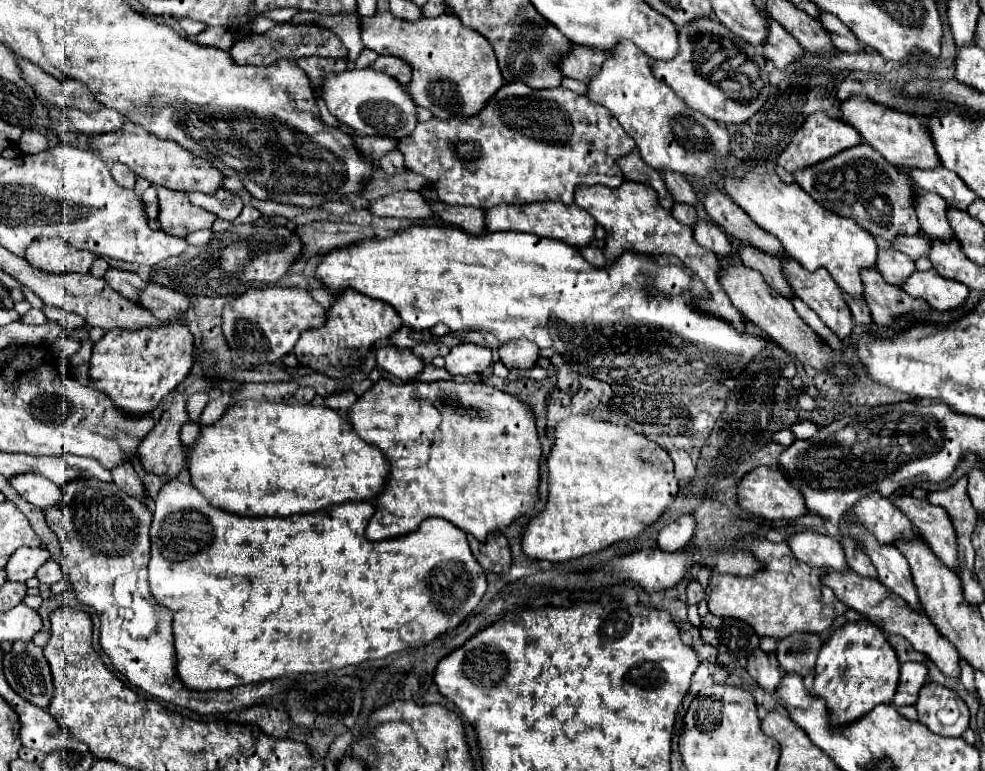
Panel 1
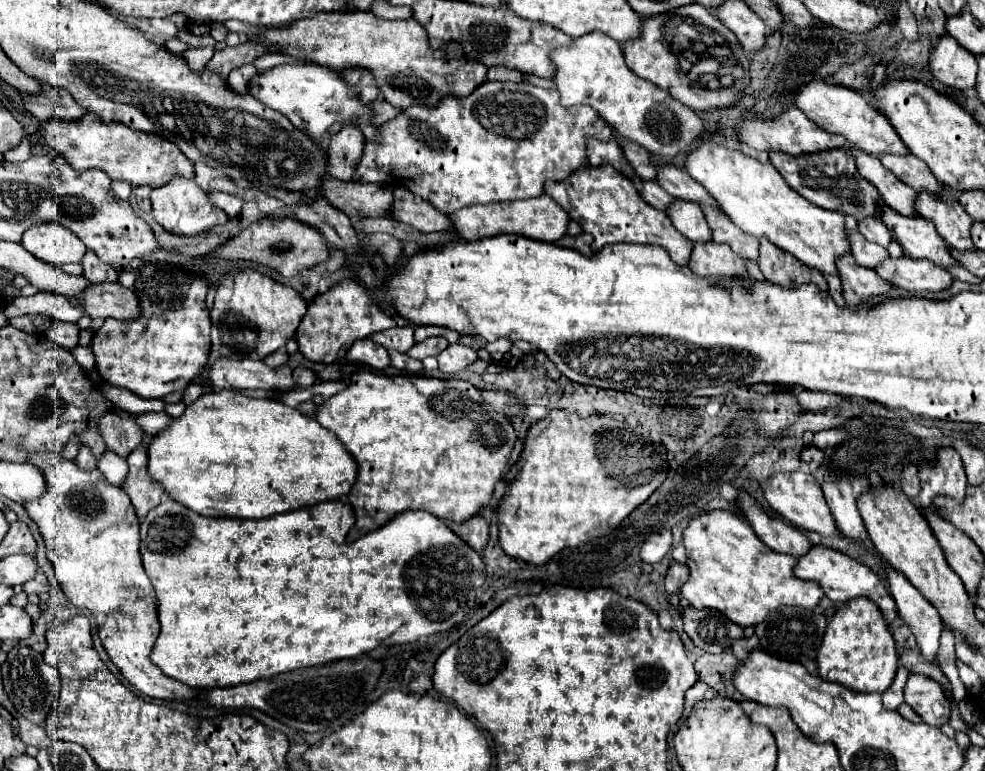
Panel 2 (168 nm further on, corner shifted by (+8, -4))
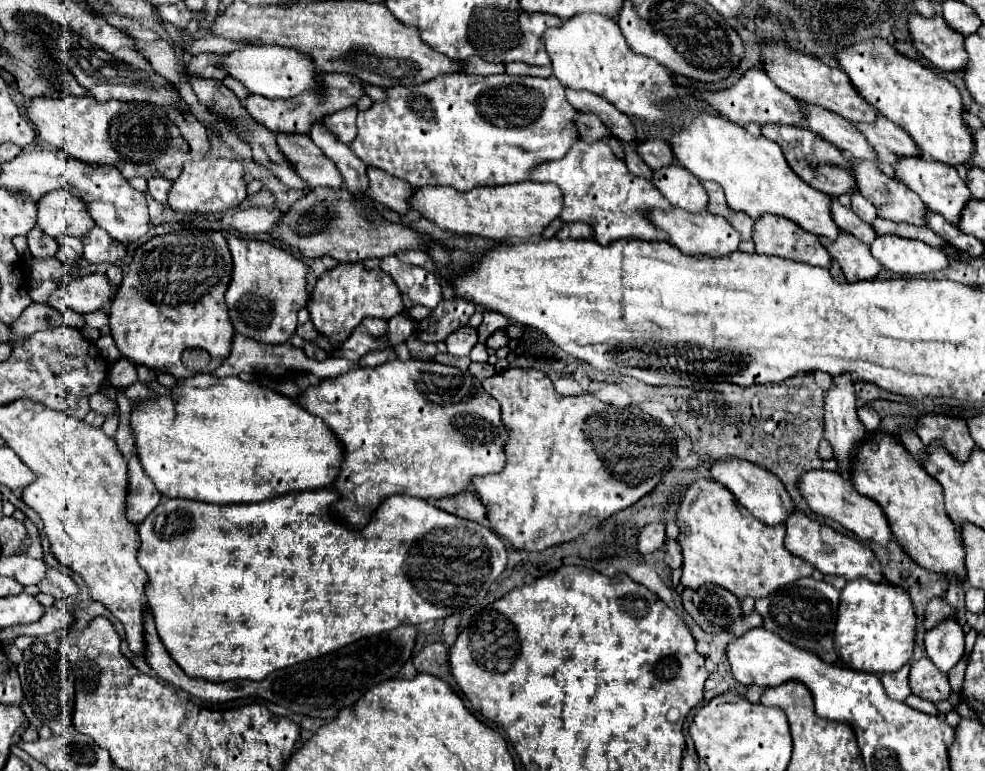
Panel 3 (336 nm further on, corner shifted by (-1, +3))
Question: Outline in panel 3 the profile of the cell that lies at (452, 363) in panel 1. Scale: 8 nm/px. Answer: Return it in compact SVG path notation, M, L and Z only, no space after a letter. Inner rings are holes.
M462 326L446 338L446 346L452 356L468 356L476 342L478 342L478 332L472 326Z

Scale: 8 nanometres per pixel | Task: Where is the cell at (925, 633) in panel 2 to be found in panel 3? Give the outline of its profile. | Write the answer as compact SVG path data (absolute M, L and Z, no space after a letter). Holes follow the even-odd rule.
M946 620L926 632L924 646L934 666L948 674L964 656L964 630L954 620Z

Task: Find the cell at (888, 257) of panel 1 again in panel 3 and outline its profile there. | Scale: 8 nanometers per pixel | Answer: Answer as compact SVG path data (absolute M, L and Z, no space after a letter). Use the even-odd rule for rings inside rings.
M832 200L832 220L836 222L838 228L854 234L856 238L860 238L864 244L872 244L876 238L876 232L870 228L870 224L866 224L864 220L860 220L858 216L854 216L852 208L842 206L838 200Z

